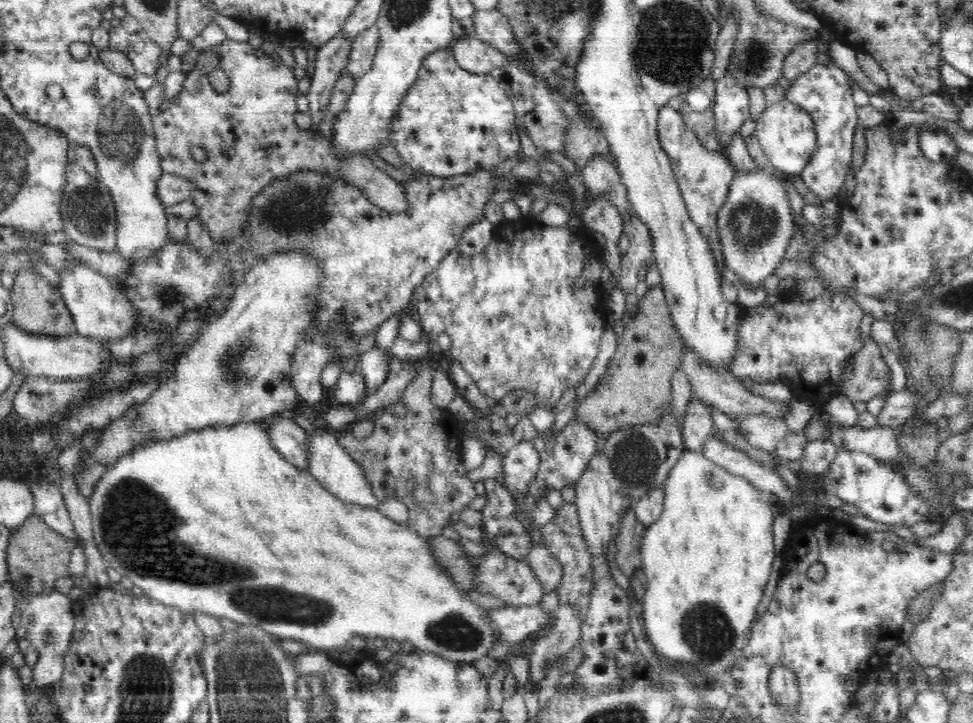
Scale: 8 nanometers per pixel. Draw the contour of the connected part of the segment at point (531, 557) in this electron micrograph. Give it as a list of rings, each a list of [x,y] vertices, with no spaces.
[[[544,543],[536,544],[536,546],[532,544],[532,550],[529,552],[525,562],[530,566],[540,584],[542,584],[544,593],[550,594],[558,588],[564,570]]]

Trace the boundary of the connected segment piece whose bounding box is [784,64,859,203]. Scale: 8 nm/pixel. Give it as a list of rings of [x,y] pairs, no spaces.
[[[816,64],[800,74],[792,84],[784,85],[786,99],[806,110],[816,125],[815,151],[799,175],[822,203],[838,196],[853,161],[853,136],[859,117],[853,100],[854,88],[850,87],[849,81],[837,67]]]

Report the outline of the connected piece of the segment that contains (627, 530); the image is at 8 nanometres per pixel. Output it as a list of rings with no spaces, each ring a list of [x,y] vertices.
[[[628,506],[622,516],[620,534],[615,538],[616,563],[620,571],[630,578],[632,574],[643,569],[641,546],[644,540],[647,526],[642,525],[636,518],[634,509]]]

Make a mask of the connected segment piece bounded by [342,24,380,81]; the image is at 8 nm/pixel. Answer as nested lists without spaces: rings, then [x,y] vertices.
[[[375,24],[366,27],[355,36],[342,77],[352,77],[356,81],[363,78],[373,66],[378,46],[380,46],[380,33]]]

